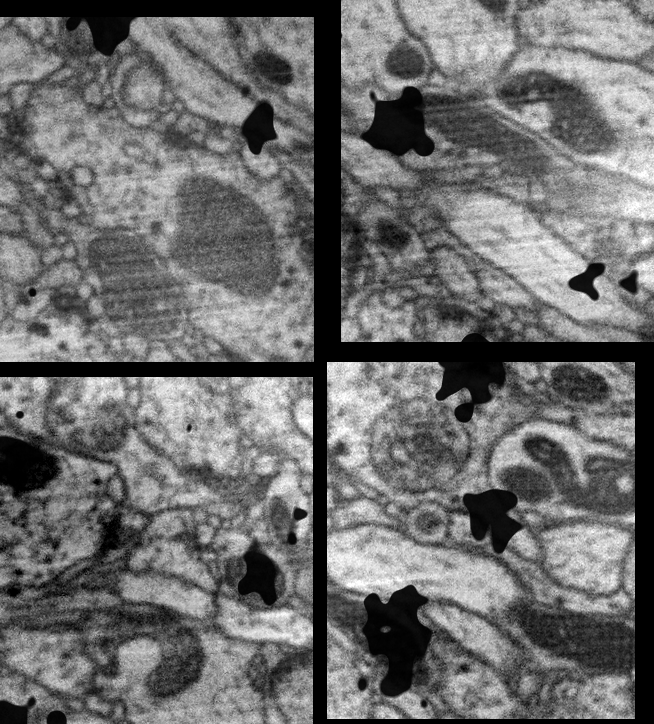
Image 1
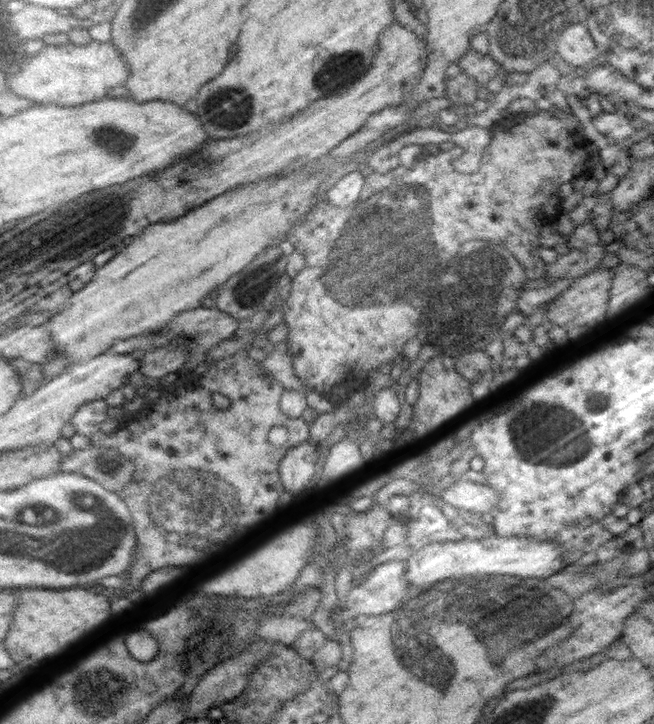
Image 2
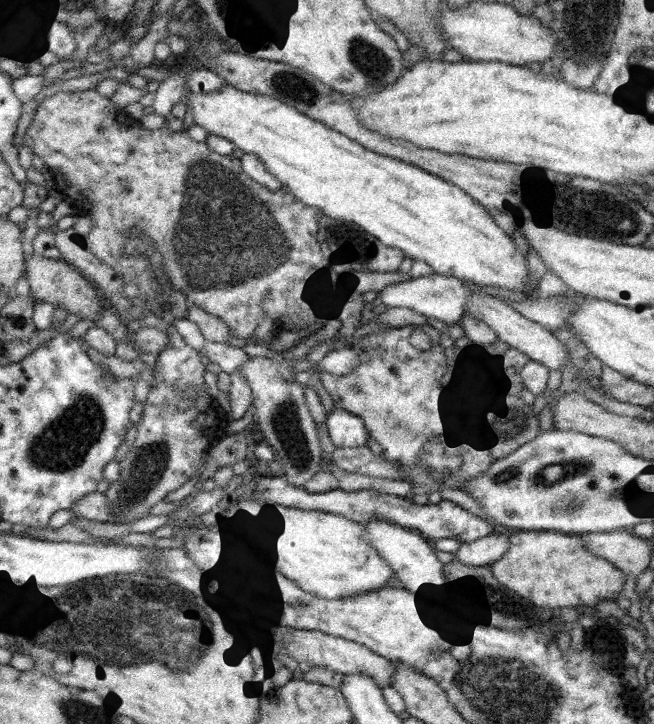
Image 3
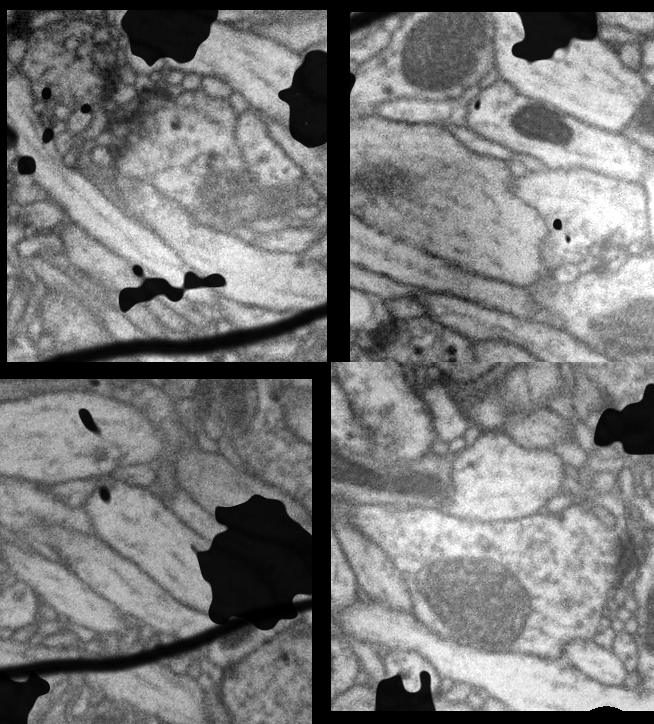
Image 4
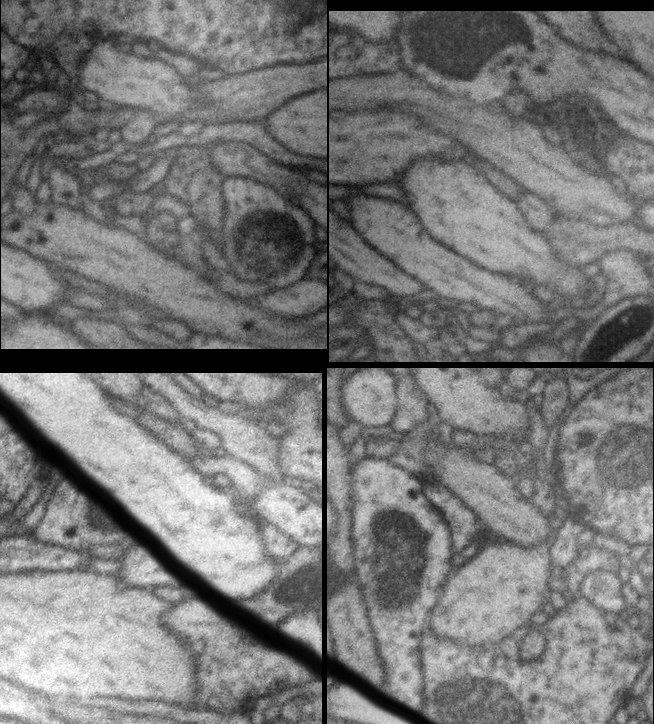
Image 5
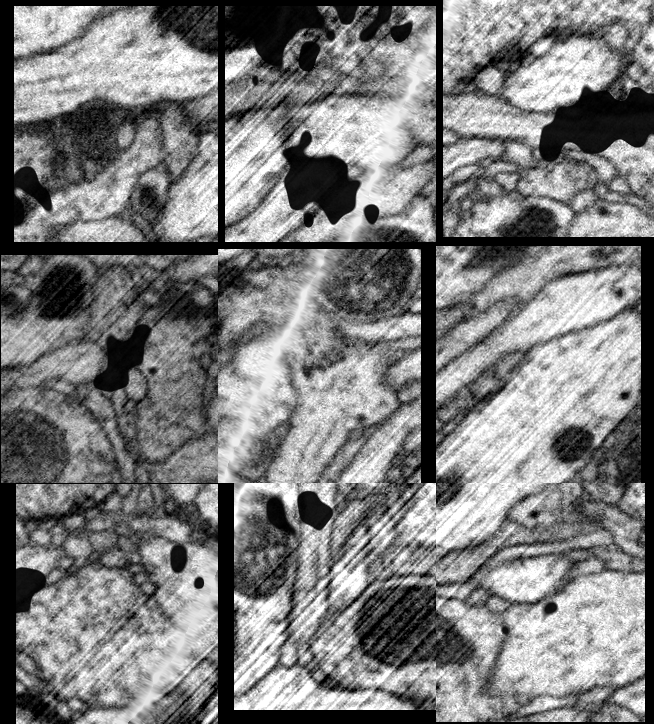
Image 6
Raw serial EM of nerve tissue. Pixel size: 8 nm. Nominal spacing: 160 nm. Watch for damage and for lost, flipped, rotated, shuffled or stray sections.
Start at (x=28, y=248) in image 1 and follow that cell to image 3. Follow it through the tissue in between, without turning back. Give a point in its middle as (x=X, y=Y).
(x=52, y=281)

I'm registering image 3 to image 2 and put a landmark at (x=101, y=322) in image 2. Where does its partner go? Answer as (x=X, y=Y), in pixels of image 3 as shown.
(x=517, y=281)

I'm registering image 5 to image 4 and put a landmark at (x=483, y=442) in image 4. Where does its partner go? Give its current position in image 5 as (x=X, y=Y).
(x=492, y=552)

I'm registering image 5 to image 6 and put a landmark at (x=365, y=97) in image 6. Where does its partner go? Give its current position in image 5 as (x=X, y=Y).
(x=297, y=92)

